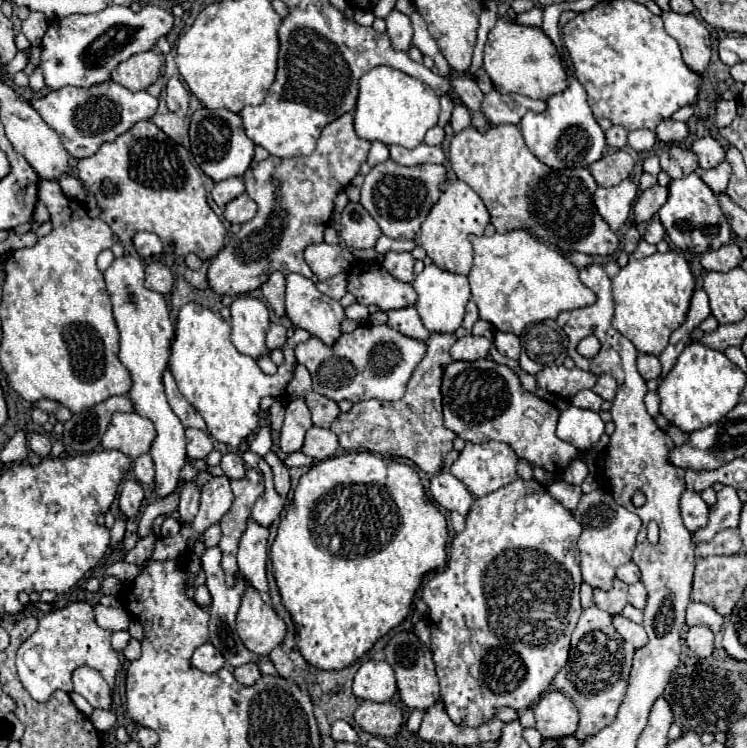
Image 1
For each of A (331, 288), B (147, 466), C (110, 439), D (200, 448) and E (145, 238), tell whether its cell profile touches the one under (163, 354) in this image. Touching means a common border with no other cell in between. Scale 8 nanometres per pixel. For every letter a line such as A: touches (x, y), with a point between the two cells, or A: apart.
A: apart
B: touches (153, 467)
C: touches (153, 425)
D: touches (186, 442)
E: touches (139, 256)

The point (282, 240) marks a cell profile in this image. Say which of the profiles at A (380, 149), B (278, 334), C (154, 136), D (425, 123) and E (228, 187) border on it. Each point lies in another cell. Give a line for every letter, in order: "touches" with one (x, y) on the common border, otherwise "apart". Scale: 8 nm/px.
A: touches (368, 152)
B: apart
C: touches (221, 250)
D: touches (357, 133)
E: touches (244, 184)

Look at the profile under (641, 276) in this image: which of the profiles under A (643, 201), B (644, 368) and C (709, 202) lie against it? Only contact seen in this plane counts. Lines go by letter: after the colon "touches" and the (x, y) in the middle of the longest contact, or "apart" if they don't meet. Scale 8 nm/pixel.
A: apart
B: touches (649, 353)
C: touches (678, 249)

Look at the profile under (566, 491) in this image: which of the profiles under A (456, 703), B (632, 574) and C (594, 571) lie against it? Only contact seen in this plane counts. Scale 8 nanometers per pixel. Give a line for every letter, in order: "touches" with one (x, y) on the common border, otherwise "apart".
A: touches (558, 501)
B: apart
C: touches (578, 503)

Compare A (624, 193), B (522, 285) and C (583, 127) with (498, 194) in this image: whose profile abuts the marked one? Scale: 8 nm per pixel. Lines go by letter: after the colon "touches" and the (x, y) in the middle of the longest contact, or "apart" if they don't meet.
A: touches (599, 213)
B: touches (511, 230)
C: touches (539, 159)

